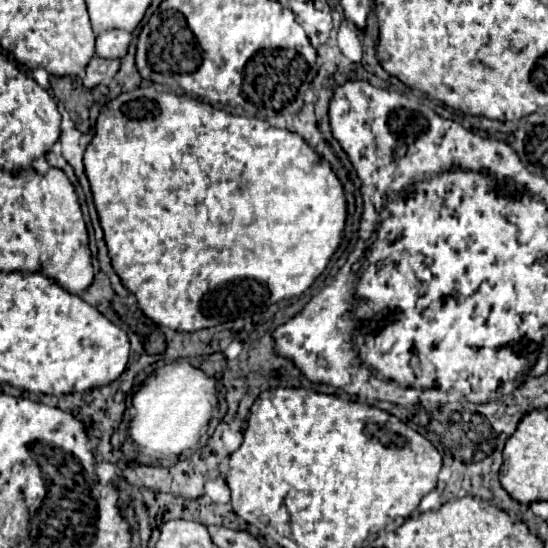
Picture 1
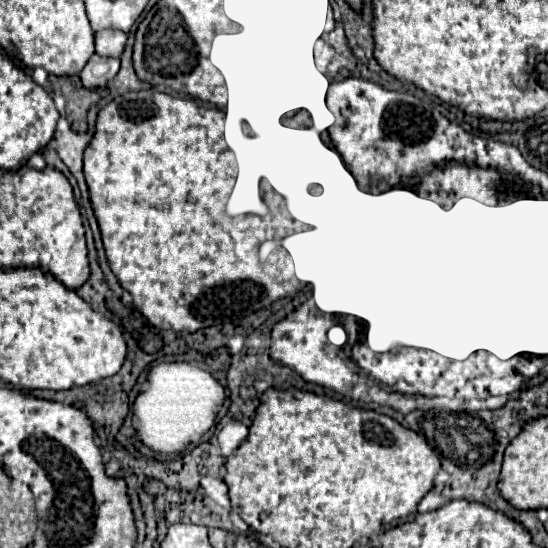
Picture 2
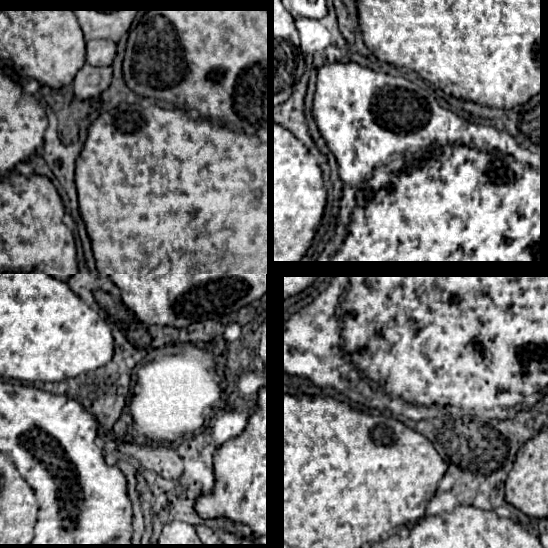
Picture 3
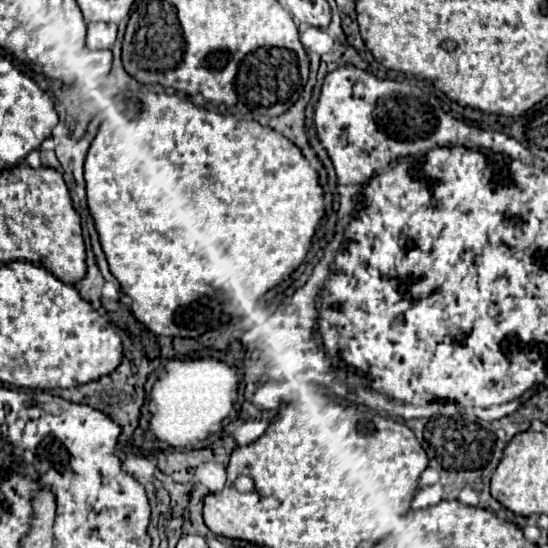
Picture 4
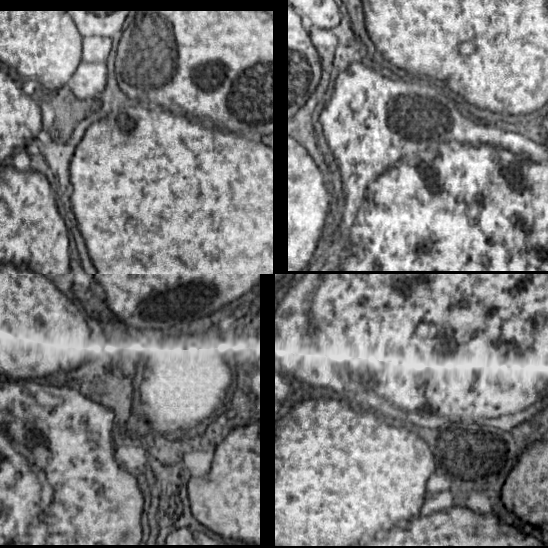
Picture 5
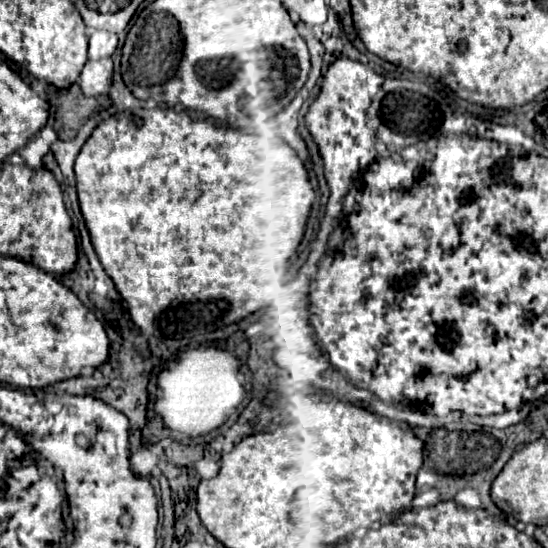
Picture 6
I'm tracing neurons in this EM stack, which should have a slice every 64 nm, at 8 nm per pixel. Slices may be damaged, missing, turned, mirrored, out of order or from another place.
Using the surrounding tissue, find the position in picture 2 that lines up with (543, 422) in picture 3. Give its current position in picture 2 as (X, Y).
(533, 420)

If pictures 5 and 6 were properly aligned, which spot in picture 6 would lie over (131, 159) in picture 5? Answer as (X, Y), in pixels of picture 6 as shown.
(141, 157)

